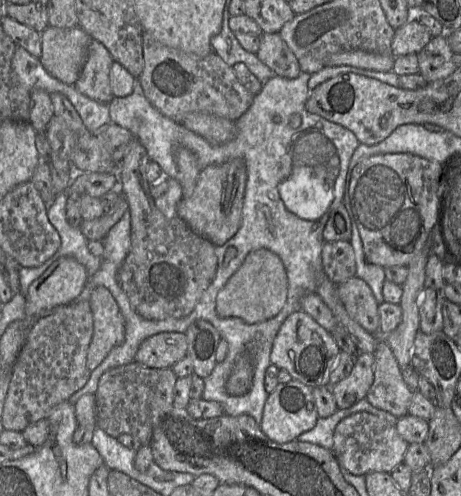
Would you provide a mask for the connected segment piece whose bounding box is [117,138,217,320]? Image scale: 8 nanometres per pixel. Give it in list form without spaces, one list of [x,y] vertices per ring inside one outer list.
[[[134,138],[117,170],[117,190],[125,197],[131,215],[131,246],[117,278],[132,308],[143,318],[182,318],[193,311],[212,282],[217,257],[214,245],[196,234],[185,221],[177,216],[167,218],[155,207],[146,178],[149,161],[146,149]]]

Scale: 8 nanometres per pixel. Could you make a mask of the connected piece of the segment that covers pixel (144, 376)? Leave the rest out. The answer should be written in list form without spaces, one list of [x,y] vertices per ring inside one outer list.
[[[137,362],[107,370],[100,377],[95,393],[97,427],[115,438],[121,434],[130,434],[136,437],[142,446],[149,446],[153,427],[158,418],[173,407],[174,387],[177,379],[172,368],[154,369],[145,367]]]

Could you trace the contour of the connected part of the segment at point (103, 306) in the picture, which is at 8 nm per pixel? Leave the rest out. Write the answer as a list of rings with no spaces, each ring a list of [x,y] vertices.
[[[94,288],[90,295],[93,334],[87,351],[86,366],[93,371],[125,337],[124,318],[108,289]]]

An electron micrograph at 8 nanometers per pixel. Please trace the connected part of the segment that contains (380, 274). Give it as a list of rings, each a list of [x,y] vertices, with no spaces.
[[[352,225],[350,243],[355,252],[356,277],[364,280],[369,285],[379,305],[384,303],[383,286],[386,281],[385,268],[367,262],[356,225]]]

